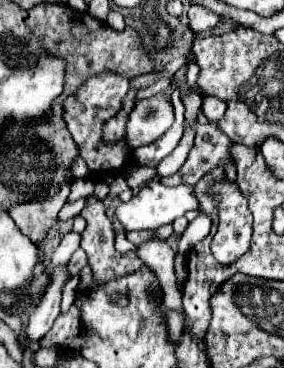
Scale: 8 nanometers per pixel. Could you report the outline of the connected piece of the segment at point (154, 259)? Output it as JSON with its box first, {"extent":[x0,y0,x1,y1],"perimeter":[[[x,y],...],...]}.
{"extent":[137,240,183,310],"perimeter":[[[149,240],[139,246],[137,250],[139,258],[157,274],[161,288],[165,292],[165,308],[183,310],[181,306],[181,294],[175,284],[175,272],[173,272],[173,250],[169,242],[165,240]]]}

